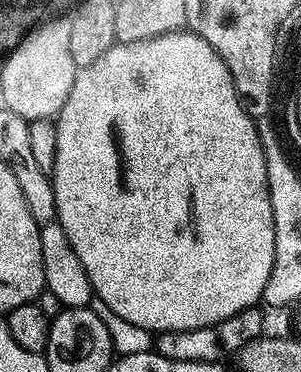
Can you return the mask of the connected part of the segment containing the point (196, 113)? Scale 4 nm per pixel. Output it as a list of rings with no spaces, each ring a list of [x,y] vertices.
[[[180,31],[149,41],[112,45],[97,63],[76,72],[69,99],[65,99],[65,107],[61,107],[55,121],[55,130],[57,159],[53,184],[57,223],[65,235],[69,235],[77,259],[81,259],[81,267],[85,267],[85,275],[89,275],[92,294],[103,301],[105,307],[117,311],[121,319],[129,319],[129,323],[137,323],[137,327],[145,327],[158,335],[216,325],[221,319],[229,319],[229,315],[237,315],[237,311],[260,304],[275,262],[275,212],[267,186],[266,152],[259,138],[260,126],[244,109],[229,67],[205,39],[190,31]]]

